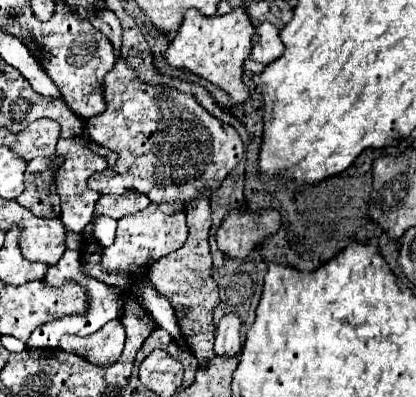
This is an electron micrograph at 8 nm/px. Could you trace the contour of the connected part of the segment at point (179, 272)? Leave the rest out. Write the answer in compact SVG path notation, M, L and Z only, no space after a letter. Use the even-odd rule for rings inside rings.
M196 193L194 205L190 205L186 215L188 215L188 229L190 229L186 243L178 251L164 255L156 265L152 265L148 279L152 281L152 285L156 287L158 293L162 293L166 299L170 299L186 345L196 355L200 367L206 367L206 361L216 357L216 353L212 349L214 331L216 331L212 313L220 305L218 283L212 277L212 255L210 255L210 245L208 245L210 199L206 197L206 193L202 193L202 197L198 197L198 193Z

